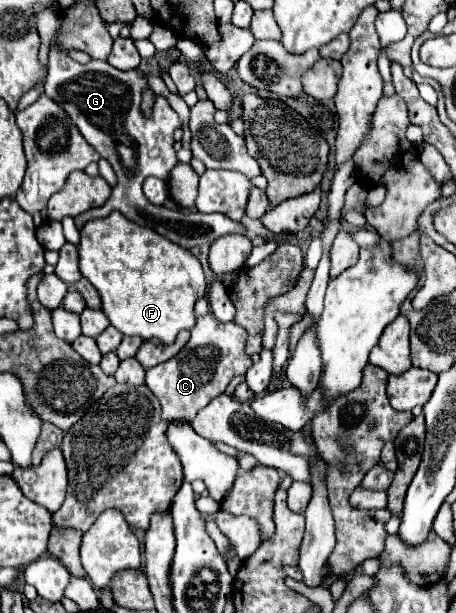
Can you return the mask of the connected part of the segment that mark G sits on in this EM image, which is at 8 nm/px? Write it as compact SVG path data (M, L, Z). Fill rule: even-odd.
M58 37L50 43L48 53L48 77L44 91L48 97L58 101L62 109L70 115L70 119L76 123L78 131L84 135L84 139L100 153L102 159L106 159L116 177L118 183L112 187L112 195L100 209L90 209L88 213L82 213L74 217L74 223L78 229L84 227L86 221L108 217L112 211L120 211L126 219L150 227L162 237L174 241L176 245L184 249L192 249L196 245L212 243L220 235L228 233L240 233L246 235L246 227L236 221L228 221L224 215L204 215L204 213L182 213L172 211L166 207L152 205L142 195L142 183L146 177L168 177L170 169L178 163L176 151L174 151L174 139L172 133L182 127L182 121L178 113L168 105L164 97L158 97L152 109L152 117L144 119L140 113L140 99L142 89L148 87L148 81L138 71L120 71L104 61L90 61L86 65L74 61L66 51L58 49ZM64 85L70 85L64 89Z

